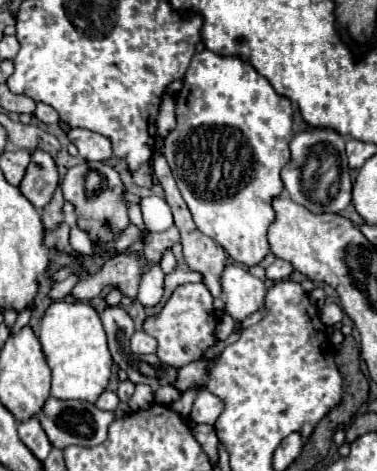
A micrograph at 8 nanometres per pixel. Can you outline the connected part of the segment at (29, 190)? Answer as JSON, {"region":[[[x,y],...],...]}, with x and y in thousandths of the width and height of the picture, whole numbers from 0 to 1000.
{"region":[[[114,316],[82,321],[82,342],[56,384],[56,410],[88,431],[93,444],[114,444],[156,393],[156,367],[141,333]]]}

